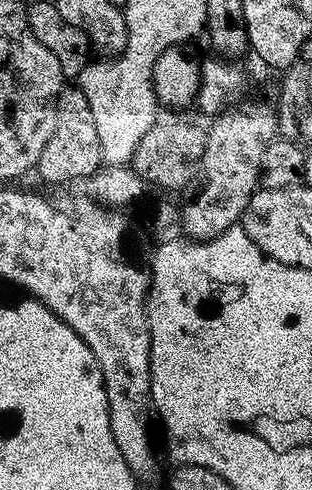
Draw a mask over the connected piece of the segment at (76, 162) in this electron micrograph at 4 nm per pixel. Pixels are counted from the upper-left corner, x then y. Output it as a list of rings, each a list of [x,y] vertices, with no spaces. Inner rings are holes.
[[[79,86],[62,87],[55,102],[55,134],[47,138],[47,146],[43,146],[43,154],[39,154],[36,175],[41,175],[49,184],[69,184],[72,180],[87,180],[100,167],[102,162],[99,154],[99,134],[95,131],[87,97]]]

